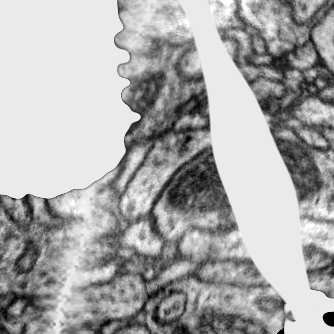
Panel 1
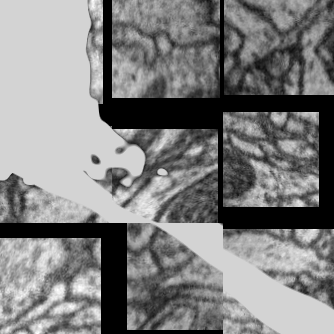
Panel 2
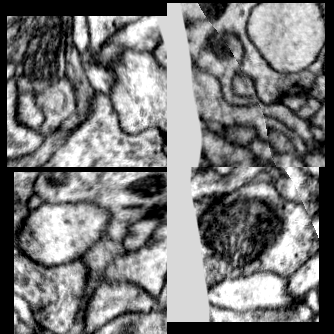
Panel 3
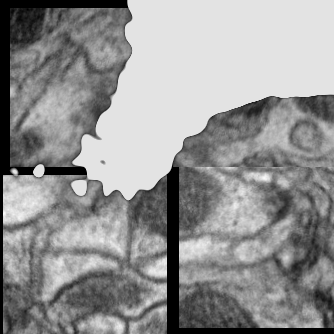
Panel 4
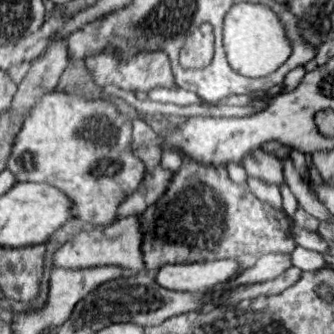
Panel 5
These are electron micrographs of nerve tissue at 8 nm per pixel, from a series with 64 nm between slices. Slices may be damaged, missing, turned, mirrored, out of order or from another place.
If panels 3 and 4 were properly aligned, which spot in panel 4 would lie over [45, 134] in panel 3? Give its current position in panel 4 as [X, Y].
[22, 85]

